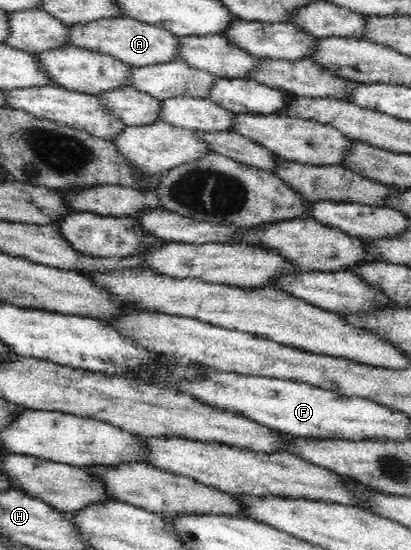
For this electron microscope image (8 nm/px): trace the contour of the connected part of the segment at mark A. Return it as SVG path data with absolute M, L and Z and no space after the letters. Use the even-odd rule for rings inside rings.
M127 16L110 19L97 19L88 23L77 23L68 26L68 44L77 48L85 48L93 52L108 54L123 64L133 66L151 66L152 64L170 63L178 58L178 40L175 34L139 22Z

